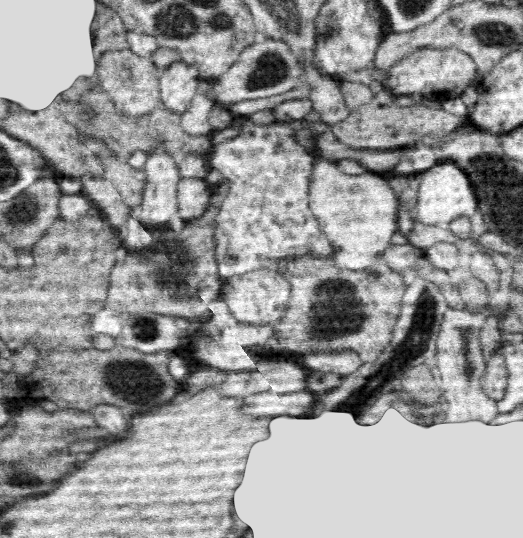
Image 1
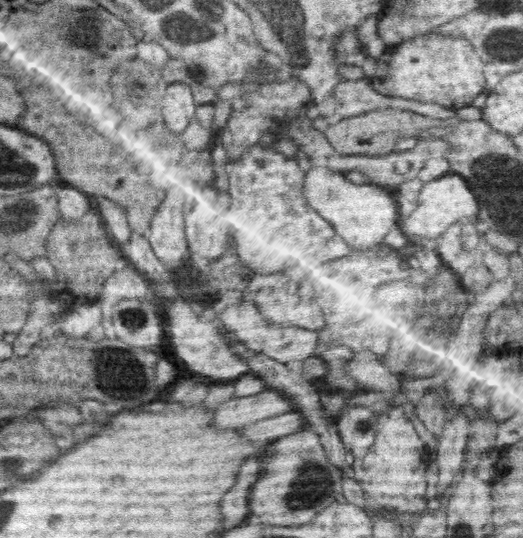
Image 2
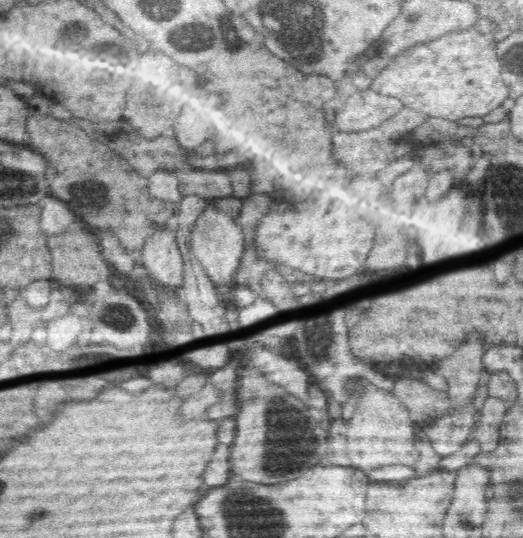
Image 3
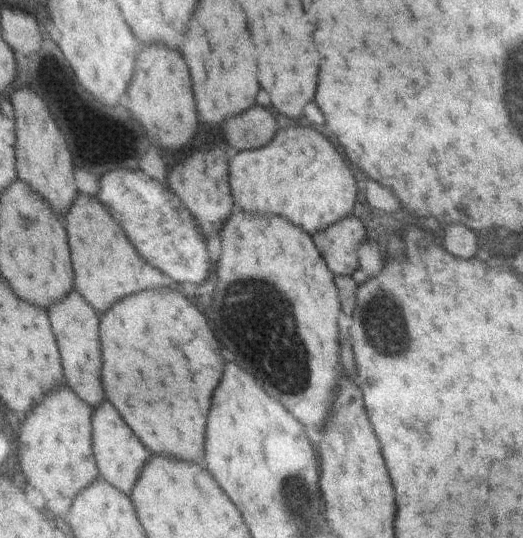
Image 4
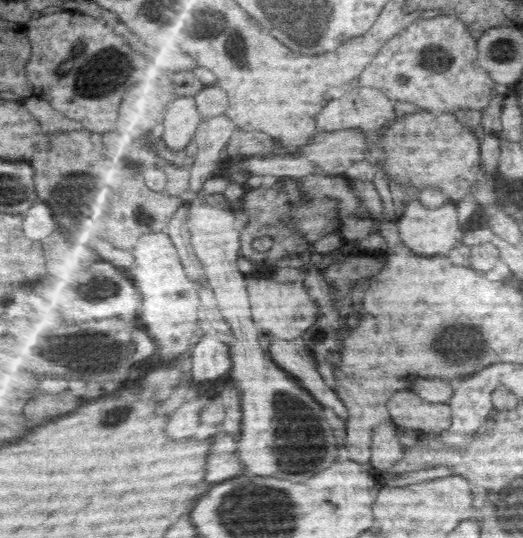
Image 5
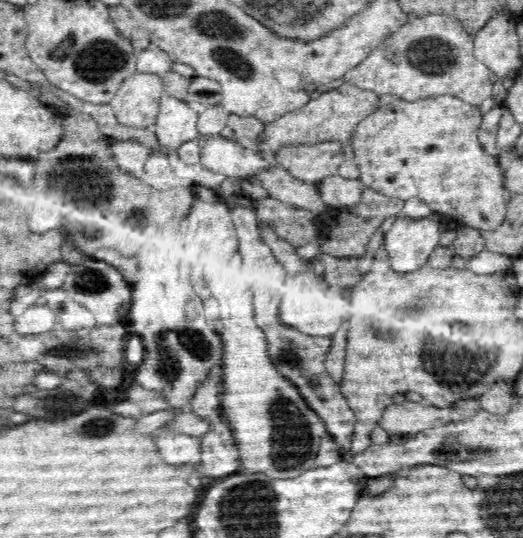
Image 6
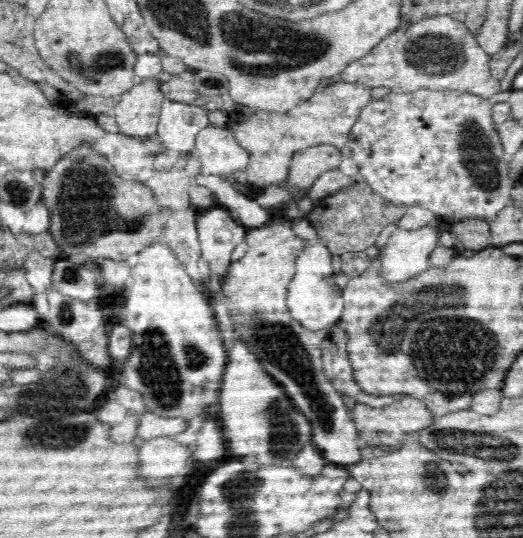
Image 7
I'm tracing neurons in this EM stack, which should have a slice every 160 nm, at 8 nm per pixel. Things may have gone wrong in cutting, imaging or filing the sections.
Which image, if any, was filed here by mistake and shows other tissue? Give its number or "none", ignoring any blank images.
4

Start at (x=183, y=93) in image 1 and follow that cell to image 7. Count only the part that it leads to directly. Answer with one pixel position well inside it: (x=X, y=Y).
(x=179, y=125)

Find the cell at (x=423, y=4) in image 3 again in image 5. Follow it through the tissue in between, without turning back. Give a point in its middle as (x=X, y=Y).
(x=272, y=89)

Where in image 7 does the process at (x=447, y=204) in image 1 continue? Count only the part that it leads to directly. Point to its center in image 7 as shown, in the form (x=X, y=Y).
(x=406, y=255)

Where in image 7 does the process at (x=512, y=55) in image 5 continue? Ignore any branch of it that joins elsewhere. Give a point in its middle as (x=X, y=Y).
(x=492, y=38)

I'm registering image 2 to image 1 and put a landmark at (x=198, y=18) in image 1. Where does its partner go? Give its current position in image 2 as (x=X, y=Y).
(x=199, y=25)

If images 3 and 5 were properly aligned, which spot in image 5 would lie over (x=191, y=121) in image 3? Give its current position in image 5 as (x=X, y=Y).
(x=181, y=115)

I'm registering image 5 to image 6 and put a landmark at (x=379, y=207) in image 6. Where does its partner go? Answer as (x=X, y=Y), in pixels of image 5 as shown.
(x=390, y=202)

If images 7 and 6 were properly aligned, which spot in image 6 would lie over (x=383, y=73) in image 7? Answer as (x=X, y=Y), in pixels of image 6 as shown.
(x=377, y=72)

